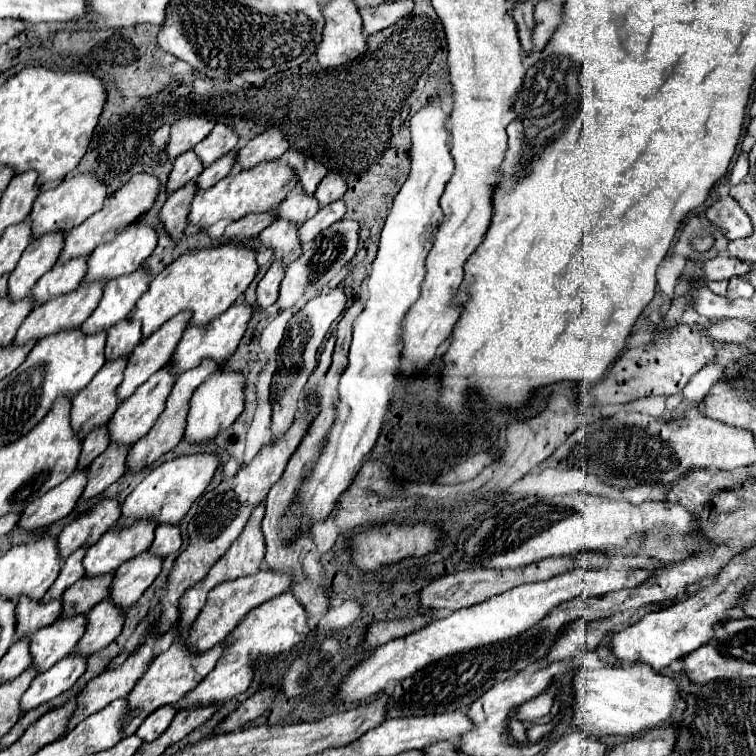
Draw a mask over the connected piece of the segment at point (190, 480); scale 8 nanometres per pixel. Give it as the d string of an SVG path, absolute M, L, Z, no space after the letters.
M195 453L195 455L181 455L171 461L165 461L157 469L153 469L125 499L121 523L133 523L141 517L153 517L157 523L179 523L193 501L207 489L211 483L217 467L219 457L213 453Z

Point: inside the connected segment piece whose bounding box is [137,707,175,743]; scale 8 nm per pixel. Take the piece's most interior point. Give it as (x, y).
(158, 721)

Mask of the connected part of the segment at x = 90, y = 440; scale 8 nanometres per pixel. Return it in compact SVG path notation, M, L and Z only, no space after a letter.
M107 423L101 425L101 427L95 427L87 439L83 441L83 451L81 451L81 457L79 457L79 469L85 469L91 465L91 461L101 455L109 445L109 427Z

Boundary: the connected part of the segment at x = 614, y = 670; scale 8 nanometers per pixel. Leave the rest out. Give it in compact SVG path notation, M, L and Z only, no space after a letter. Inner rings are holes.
M645 663L615 665L611 669L579 667L575 677L575 715L573 723L587 735L637 735L659 727L669 719L679 697L677 683L653 673Z

